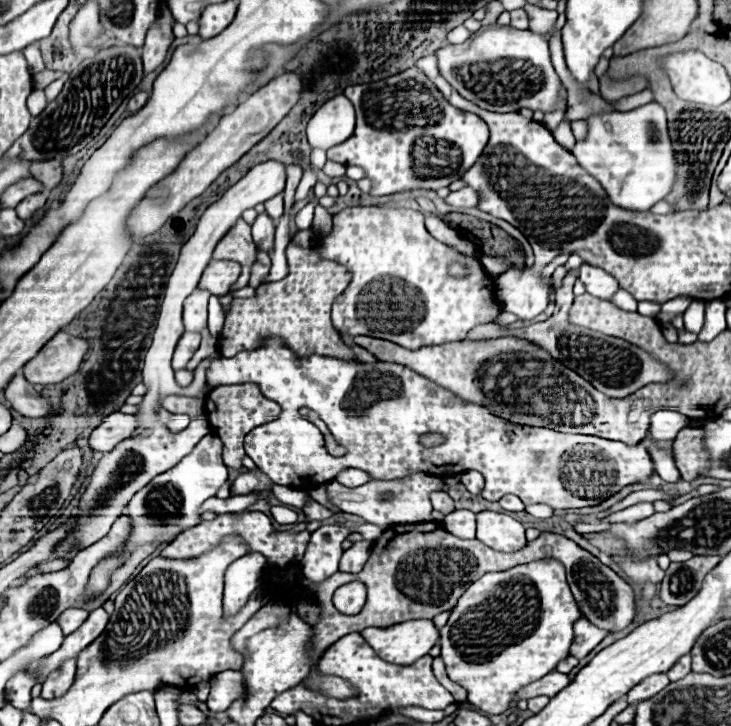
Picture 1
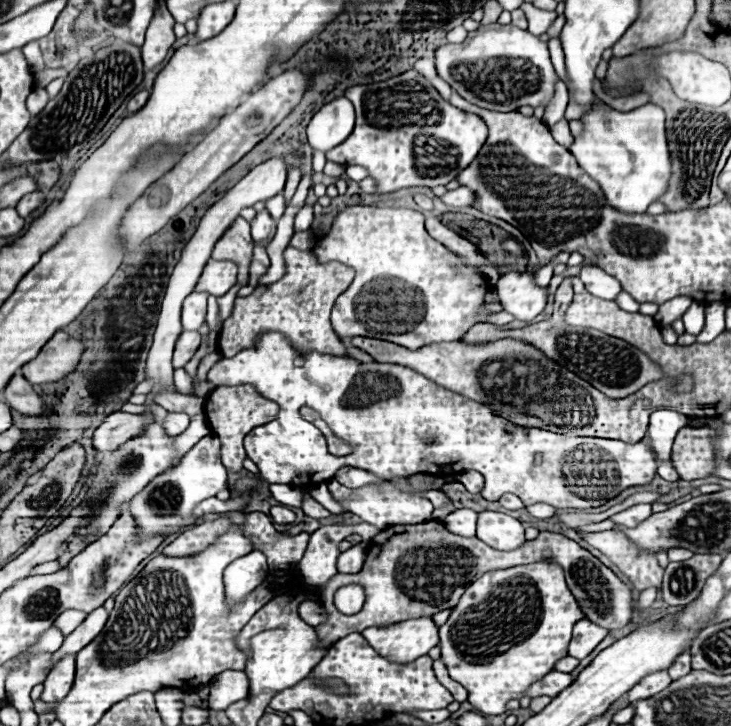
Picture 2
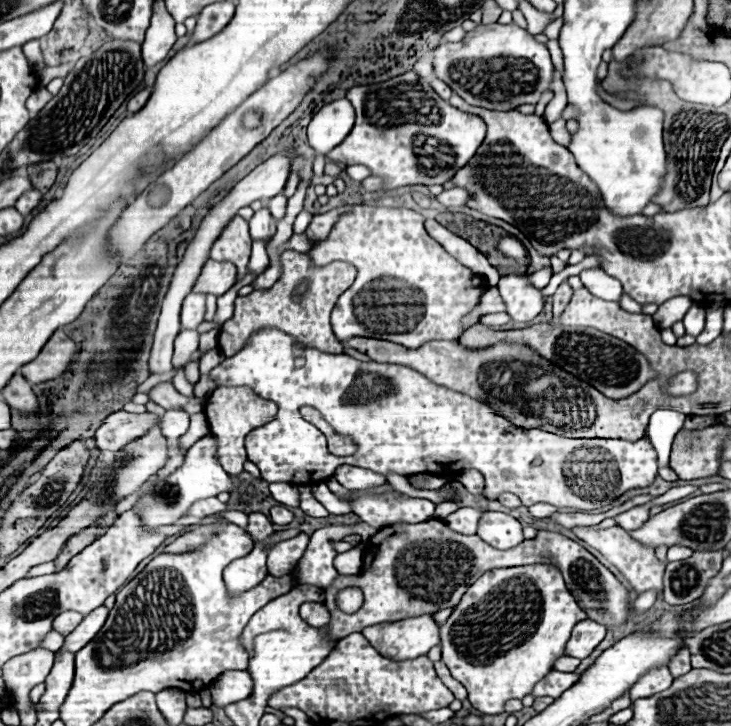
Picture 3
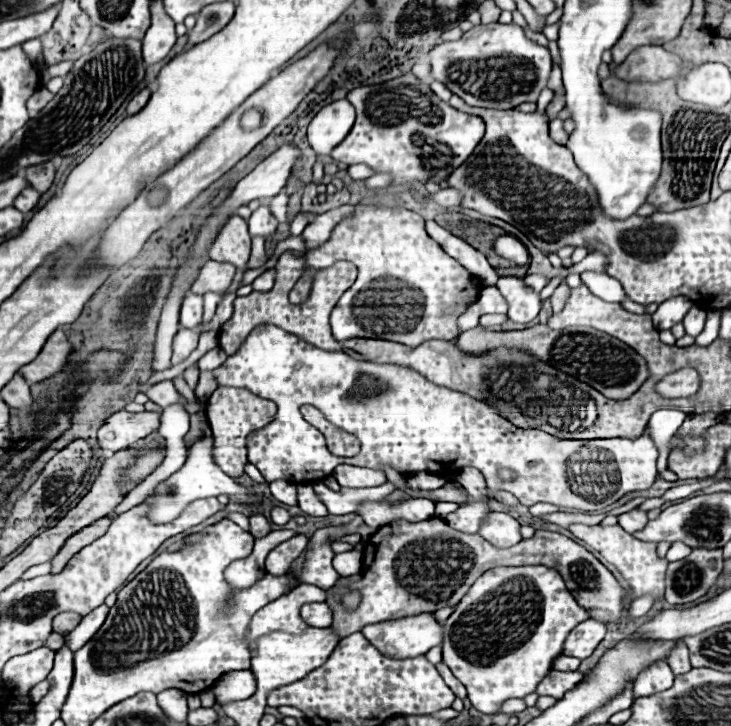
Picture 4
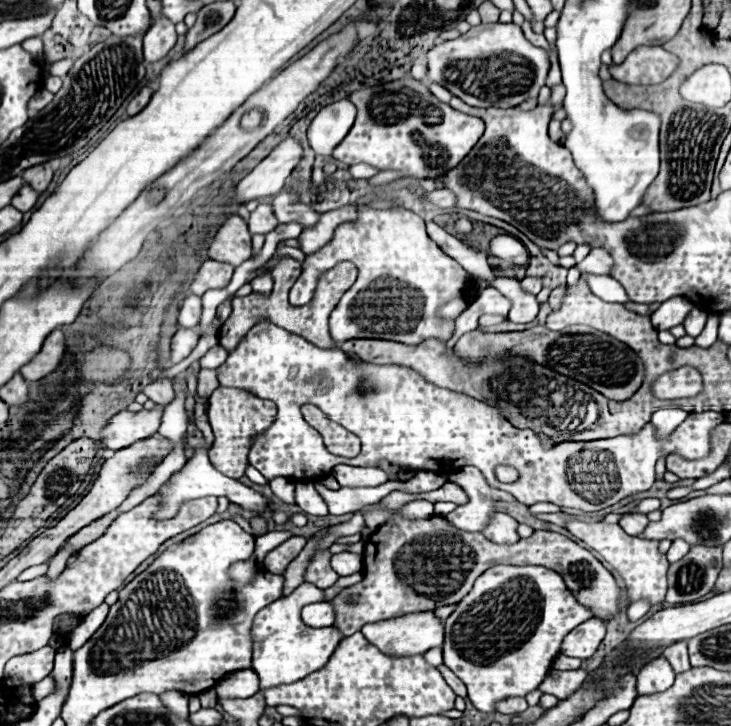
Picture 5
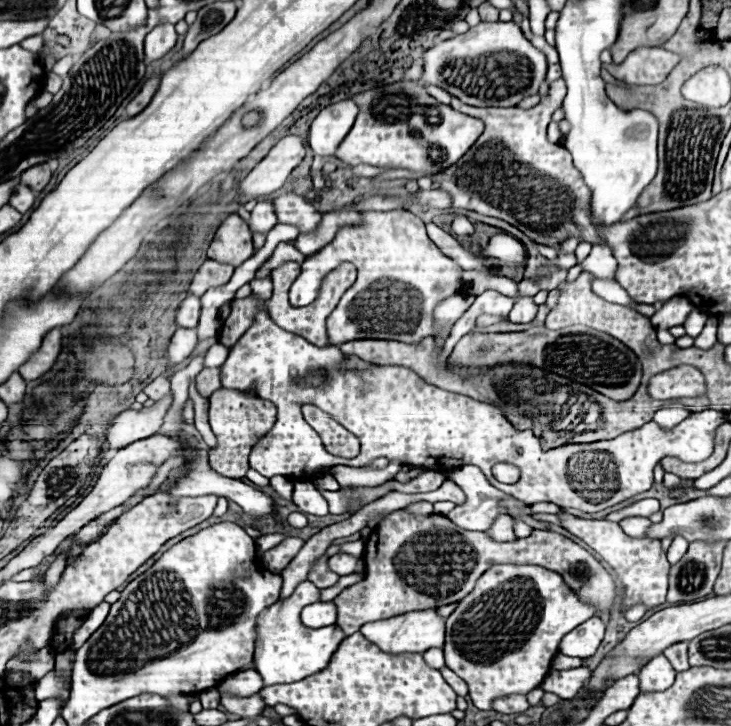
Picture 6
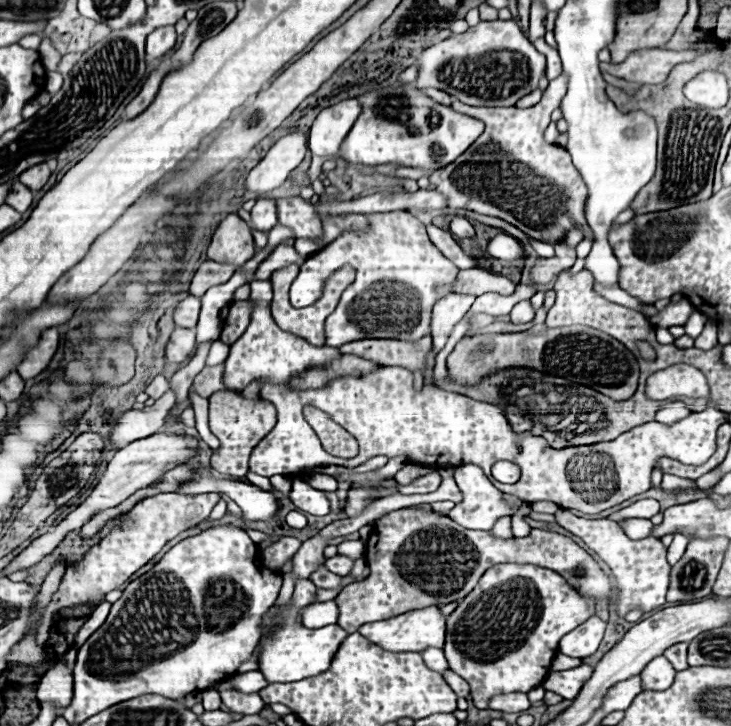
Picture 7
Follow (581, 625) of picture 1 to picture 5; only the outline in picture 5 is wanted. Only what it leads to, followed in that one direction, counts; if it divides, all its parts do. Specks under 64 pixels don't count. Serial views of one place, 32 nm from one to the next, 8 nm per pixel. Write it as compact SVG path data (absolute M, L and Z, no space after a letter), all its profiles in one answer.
M590 618L582 622L578 628L574 628L562 642L562 654L574 656L574 658L590 658L598 644L602 642L606 634L606 624L598 618Z

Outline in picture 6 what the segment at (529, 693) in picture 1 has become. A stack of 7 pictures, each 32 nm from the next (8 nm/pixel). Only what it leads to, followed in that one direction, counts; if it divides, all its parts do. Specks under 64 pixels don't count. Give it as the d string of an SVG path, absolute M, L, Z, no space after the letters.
M584 666L574 670L552 670L550 676L546 676L546 680L540 684L540 688L544 692L552 692L560 696L562 700L568 700L570 696L576 696L584 688L588 678L590 678L590 670Z

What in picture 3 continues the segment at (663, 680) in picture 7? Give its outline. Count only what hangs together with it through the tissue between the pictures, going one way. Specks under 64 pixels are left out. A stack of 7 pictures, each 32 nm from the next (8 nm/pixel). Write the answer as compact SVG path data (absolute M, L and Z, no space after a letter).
M656 668L650 670L648 674L644 674L632 688L630 688L630 700L638 700L638 698L648 698L654 696L662 690L666 690L672 684L672 676L668 672L668 668Z

